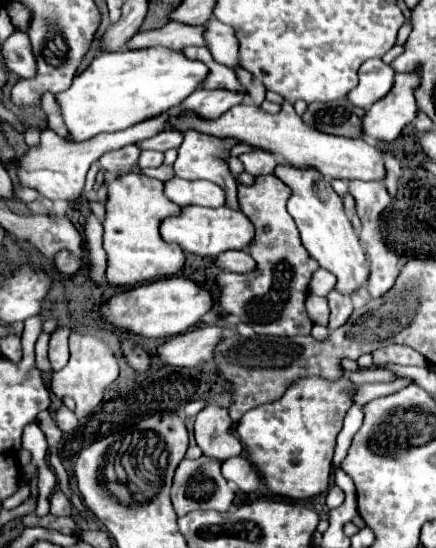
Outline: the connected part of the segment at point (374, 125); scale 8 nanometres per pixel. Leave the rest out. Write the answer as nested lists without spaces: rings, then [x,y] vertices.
[[[416,73],[396,75],[390,93],[366,111],[362,119],[362,137],[386,143],[394,141],[400,131],[416,117],[418,105],[414,99],[414,89],[418,87],[418,83],[420,79]]]

